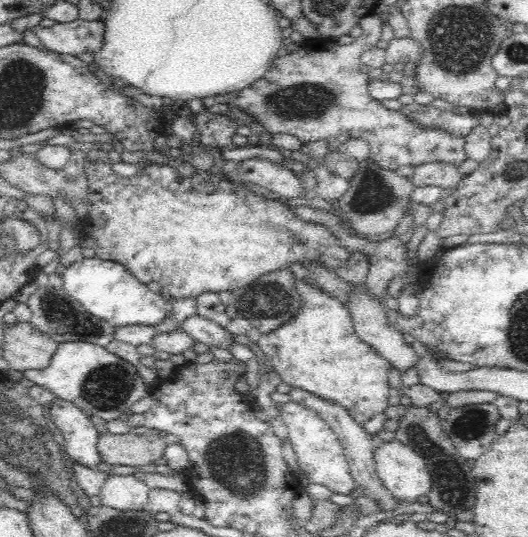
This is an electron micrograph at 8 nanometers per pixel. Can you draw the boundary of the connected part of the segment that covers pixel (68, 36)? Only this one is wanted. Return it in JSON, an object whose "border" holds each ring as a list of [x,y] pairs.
{"border":[[[75,20],[68,24],[57,23],[50,28],[39,25],[30,32],[42,42],[46,49],[63,56],[90,54],[96,56],[104,48],[105,23],[101,20]]]}

